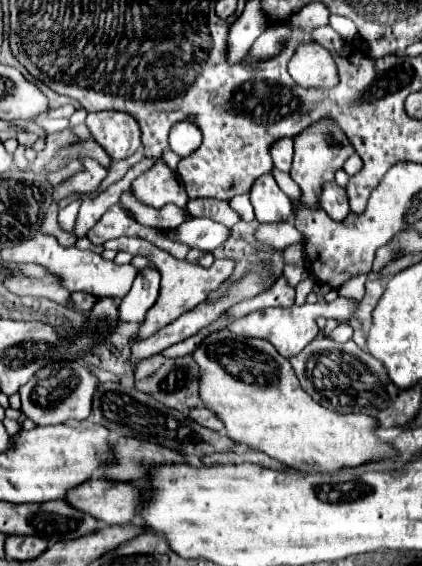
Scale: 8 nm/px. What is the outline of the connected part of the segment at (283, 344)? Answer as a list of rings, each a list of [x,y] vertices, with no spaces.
[[[337,296],[337,300],[333,302],[325,302],[323,298],[317,304],[303,304],[303,306],[291,306],[291,308],[263,308],[259,312],[251,312],[239,320],[235,320],[229,330],[233,334],[245,336],[245,338],[261,338],[267,340],[275,346],[275,350],[289,358],[299,354],[317,334],[317,324],[315,318],[317,316],[325,316],[325,318],[335,318],[341,322],[347,322],[351,318],[355,318],[355,310],[359,306],[359,300],[353,298],[345,298],[345,296]]]

